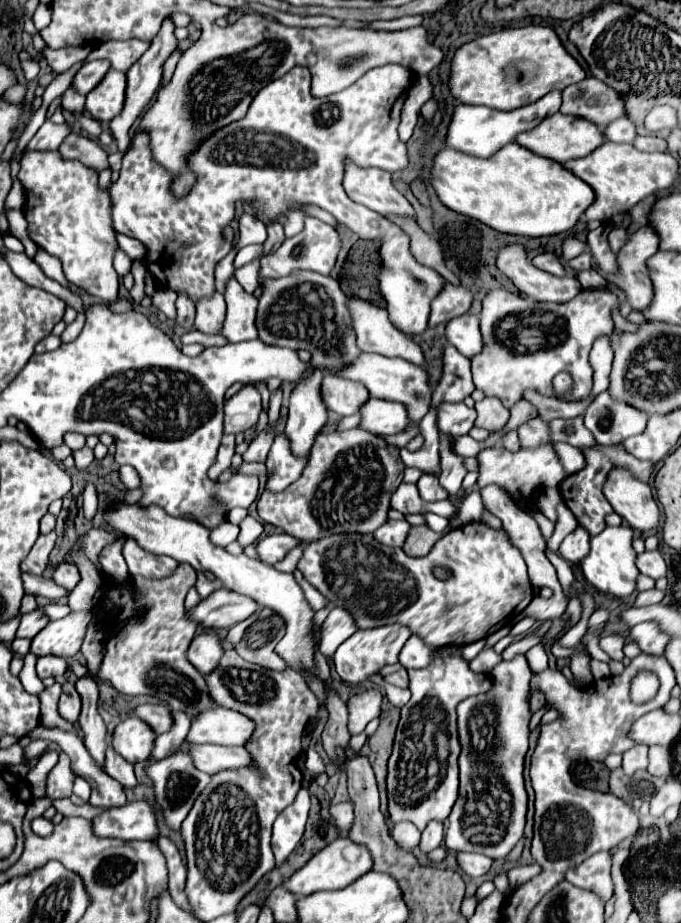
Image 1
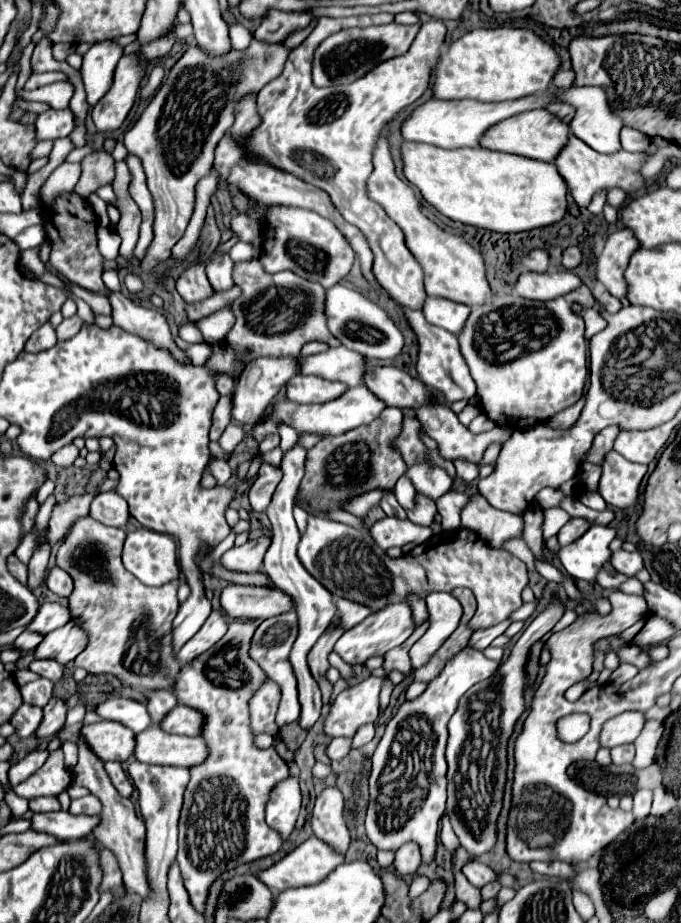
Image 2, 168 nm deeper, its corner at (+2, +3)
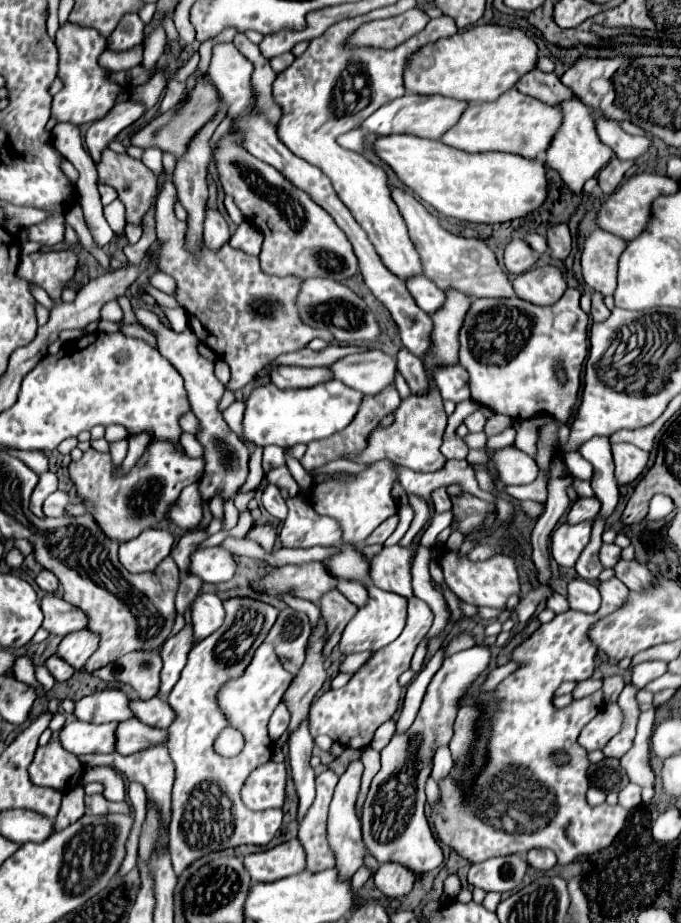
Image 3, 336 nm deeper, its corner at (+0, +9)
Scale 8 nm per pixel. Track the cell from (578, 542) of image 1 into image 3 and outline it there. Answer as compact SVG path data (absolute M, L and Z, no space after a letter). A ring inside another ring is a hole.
M578 498L570 506L570 510L566 514L566 522L578 524L584 520L594 520L594 516L598 514L598 508L600 508L598 498Z

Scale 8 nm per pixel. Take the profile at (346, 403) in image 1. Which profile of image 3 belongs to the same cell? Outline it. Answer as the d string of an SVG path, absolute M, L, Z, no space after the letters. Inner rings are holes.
M274 366L270 370L270 382L278 388L310 388L310 384L320 384L322 380L330 380L328 368L302 368L302 366Z

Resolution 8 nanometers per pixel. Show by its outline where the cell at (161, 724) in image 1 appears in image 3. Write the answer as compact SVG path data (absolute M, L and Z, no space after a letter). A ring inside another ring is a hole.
M102 690L90 696L84 696L74 706L76 720L104 724L104 722L122 722L132 718L128 708L128 696L120 690Z

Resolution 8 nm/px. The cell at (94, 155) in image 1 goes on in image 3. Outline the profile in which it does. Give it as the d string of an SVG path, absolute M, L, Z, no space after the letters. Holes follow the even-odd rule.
M110 148L106 152L102 152L102 160L98 162L96 168L98 168L98 184L108 184L108 186L116 188L118 200L122 200L122 204L126 206L126 224L144 226L142 220L150 212L150 208L154 206L154 200L158 194L156 174L148 166L144 166L142 160L136 160L128 154L112 152Z

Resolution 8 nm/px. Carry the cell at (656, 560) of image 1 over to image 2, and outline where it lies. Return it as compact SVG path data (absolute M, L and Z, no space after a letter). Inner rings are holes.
M618 550L612 554L612 566L626 576L636 576L644 568L644 560L642 560L642 554L638 550L636 552Z

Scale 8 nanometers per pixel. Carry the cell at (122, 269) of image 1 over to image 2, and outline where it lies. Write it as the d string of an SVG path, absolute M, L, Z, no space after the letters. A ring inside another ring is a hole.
M98 226L98 248L100 248L100 254L104 256L104 260L108 260L108 262L116 260L118 252L120 252L120 236L106 226Z

